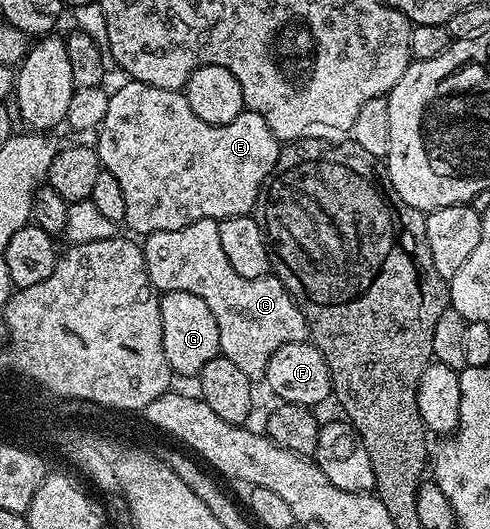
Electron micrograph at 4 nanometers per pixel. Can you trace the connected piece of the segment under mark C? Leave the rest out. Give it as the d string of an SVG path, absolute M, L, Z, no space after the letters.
M201 219L177 231L148 233L142 238L141 248L147 274L156 290L189 291L189 295L205 299L209 311L213 311L213 319L217 319L221 356L234 363L252 383L266 378L269 359L273 359L277 347L308 340L307 320L278 277L241 279L241 275L233 271L221 248L219 222Z

